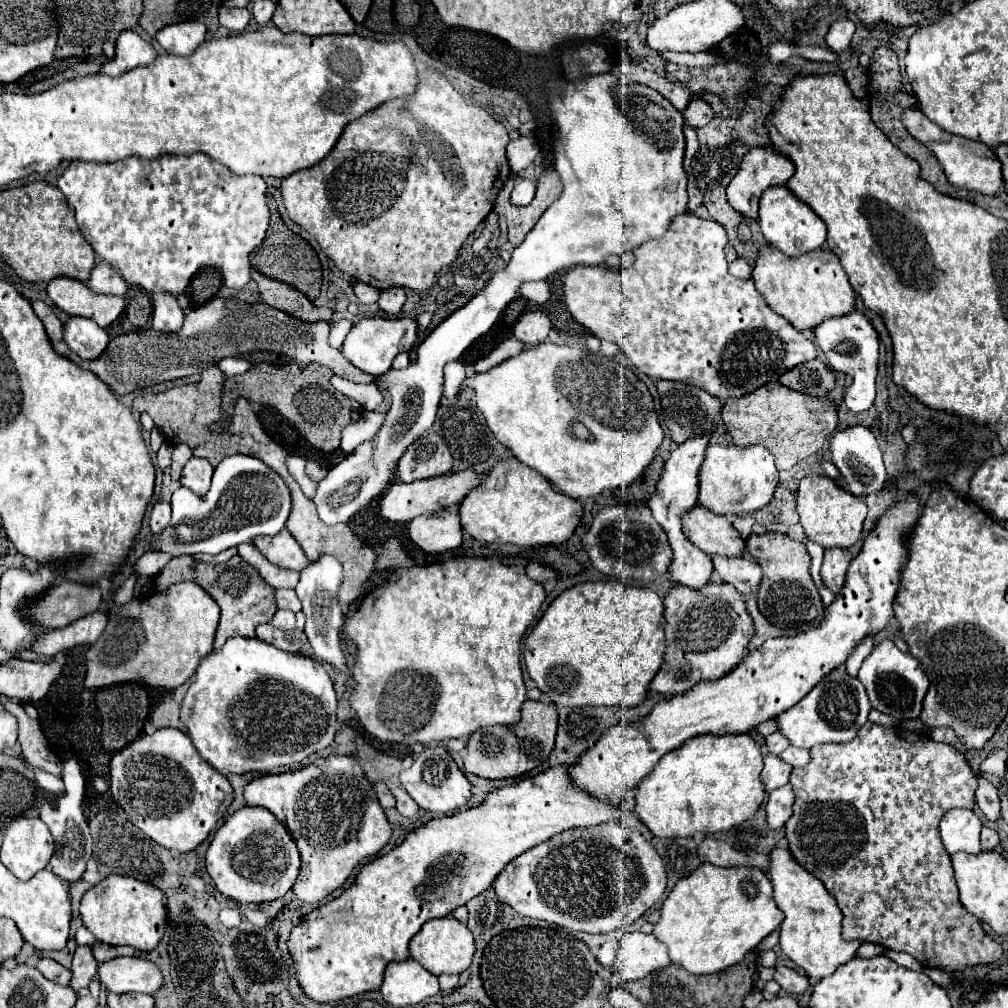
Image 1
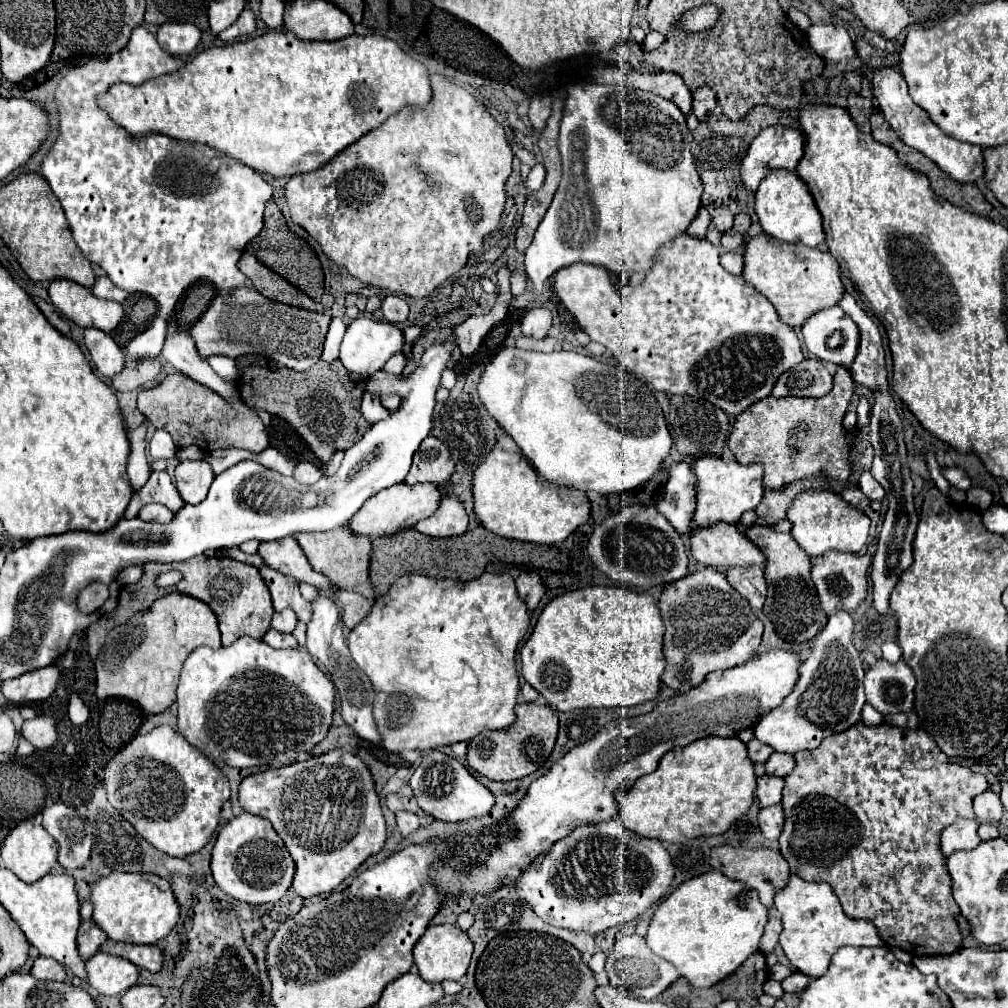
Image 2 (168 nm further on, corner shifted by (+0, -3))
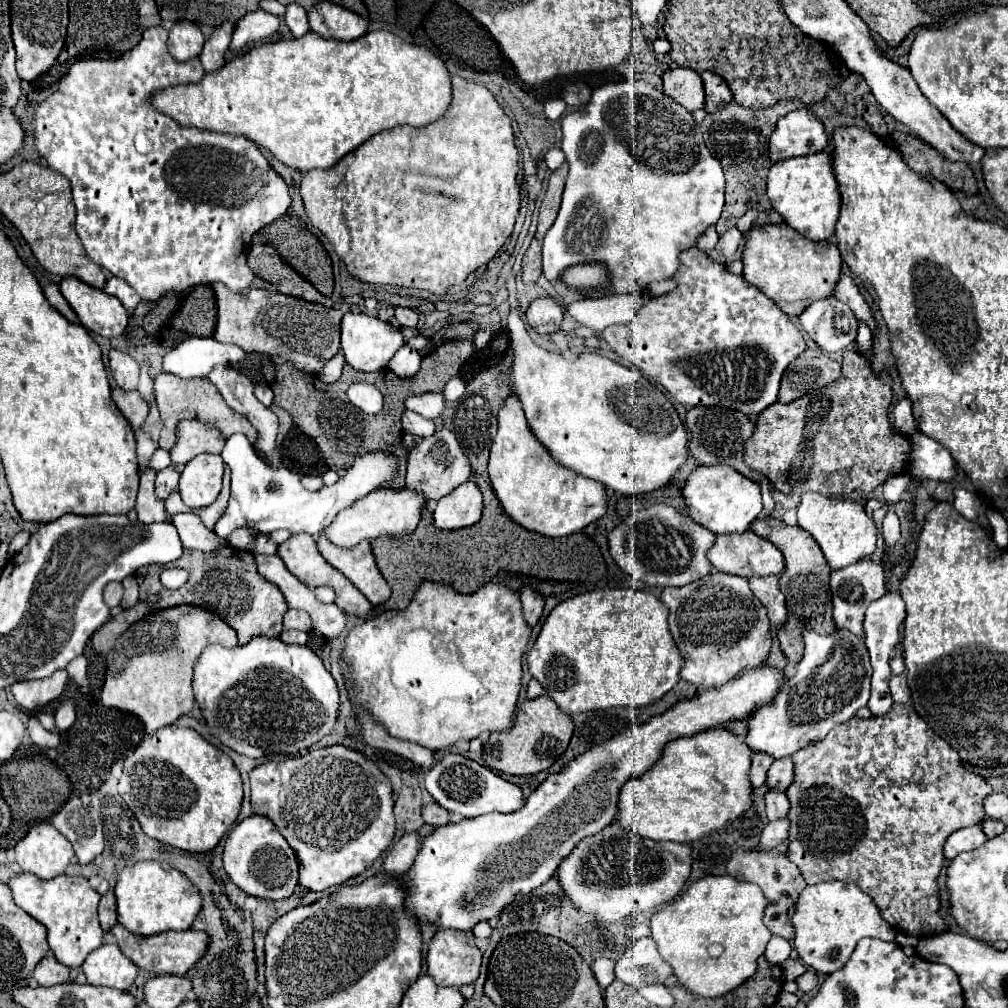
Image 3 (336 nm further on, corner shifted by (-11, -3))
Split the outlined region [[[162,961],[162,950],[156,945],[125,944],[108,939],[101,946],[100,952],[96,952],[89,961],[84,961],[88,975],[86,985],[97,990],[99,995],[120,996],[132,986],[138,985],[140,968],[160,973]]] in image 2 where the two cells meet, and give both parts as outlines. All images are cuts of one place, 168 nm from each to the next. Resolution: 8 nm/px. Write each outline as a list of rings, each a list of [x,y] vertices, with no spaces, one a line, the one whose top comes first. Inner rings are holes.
[[[108,939],[101,946],[100,952],[125,958],[125,961],[131,961],[133,965],[137,965],[141,969],[147,968],[154,973],[160,973],[161,971],[162,950],[156,945],[125,944]]]
[[[96,952],[89,961],[84,961],[86,973],[88,975],[87,986],[97,990],[99,995],[120,996],[132,986],[138,985],[140,968],[133,965],[131,961],[125,961],[125,958],[105,954],[105,952]]]

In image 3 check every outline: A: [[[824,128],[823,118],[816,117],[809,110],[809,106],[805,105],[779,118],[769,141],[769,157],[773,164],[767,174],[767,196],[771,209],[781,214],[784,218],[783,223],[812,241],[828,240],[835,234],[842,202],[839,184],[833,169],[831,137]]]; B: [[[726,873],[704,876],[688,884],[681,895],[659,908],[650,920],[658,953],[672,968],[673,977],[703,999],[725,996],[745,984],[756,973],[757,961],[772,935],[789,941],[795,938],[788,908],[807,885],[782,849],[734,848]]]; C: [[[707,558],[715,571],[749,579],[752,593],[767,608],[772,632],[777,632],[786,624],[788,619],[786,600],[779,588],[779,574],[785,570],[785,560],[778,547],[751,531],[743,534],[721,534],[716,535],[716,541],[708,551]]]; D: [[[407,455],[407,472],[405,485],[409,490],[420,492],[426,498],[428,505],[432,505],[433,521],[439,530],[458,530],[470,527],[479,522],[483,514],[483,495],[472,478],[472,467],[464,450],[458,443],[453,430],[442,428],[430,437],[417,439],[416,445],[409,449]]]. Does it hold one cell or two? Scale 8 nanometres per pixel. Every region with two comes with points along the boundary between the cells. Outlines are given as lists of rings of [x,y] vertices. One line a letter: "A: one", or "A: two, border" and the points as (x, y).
A: two, border (829, 148), (827, 147), (805, 155), (785, 157), (772, 162)
B: two, border (727, 874), (740, 881), (751, 882), (759, 887), (766, 900), (762, 922), (773, 934)
C: two, border (778, 575), (753, 576), (749, 579)
D: two, border (471, 478), (460, 483), (446, 495), (443, 495), (431, 504)

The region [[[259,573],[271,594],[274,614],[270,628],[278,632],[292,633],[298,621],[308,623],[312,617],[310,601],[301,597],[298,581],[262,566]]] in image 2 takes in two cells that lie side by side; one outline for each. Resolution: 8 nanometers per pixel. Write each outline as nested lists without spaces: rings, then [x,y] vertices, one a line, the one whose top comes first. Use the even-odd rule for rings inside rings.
[[[262,566],[259,573],[271,594],[274,613],[281,612],[285,608],[295,611],[298,621],[308,623],[312,617],[312,605],[310,601],[301,597],[298,581],[269,568]]]
[[[285,608],[281,612],[276,612],[272,616],[270,628],[278,630],[278,632],[292,633],[298,622],[295,611]]]

